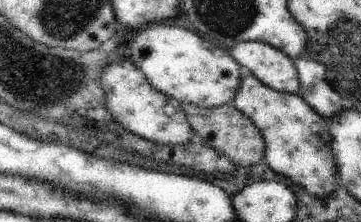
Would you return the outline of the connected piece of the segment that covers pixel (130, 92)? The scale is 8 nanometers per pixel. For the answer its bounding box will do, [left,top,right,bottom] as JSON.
[100,56,196,147]

